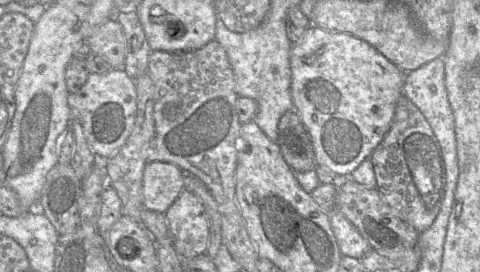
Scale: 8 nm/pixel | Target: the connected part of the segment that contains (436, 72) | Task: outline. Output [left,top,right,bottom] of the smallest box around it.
[403,57,459,229]

